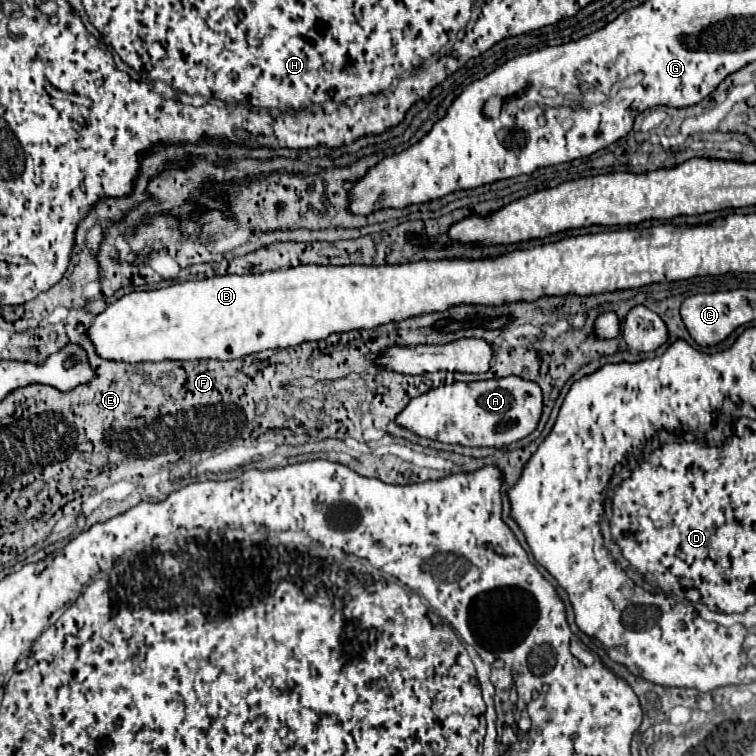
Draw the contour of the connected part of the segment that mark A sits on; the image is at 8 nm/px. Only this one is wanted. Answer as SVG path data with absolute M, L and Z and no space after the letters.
M518 376L480 380L480 382L452 382L434 388L414 400L398 414L396 422L418 436L432 440L462 444L462 446L494 446L516 442L532 434L542 416L542 390L530 380Z

